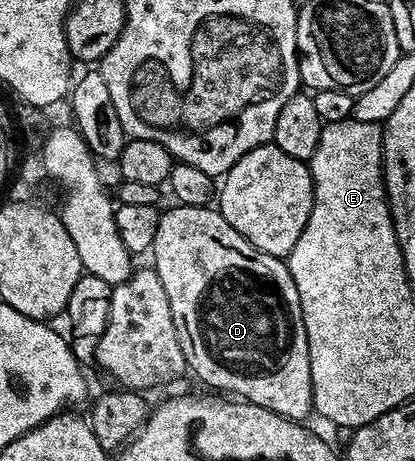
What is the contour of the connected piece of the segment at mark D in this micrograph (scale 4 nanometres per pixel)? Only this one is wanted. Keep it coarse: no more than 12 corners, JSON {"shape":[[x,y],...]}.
{"shape":[[216,207],[161,212],[151,266],[186,369],[308,421],[299,290]]}

